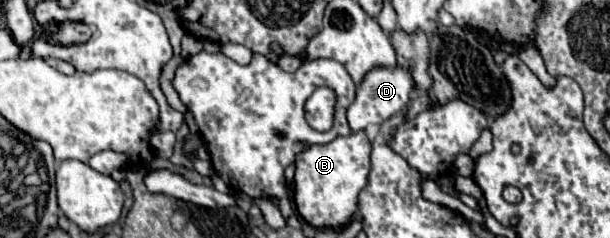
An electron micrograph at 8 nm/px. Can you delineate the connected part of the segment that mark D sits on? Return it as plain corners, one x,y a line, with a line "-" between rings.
379,67
379,69
373,69
371,73
367,73
367,77
363,79
363,83
357,89
355,101
351,103
351,107
347,111
351,131
363,131
367,125
381,125
383,121
387,121
395,113
403,111
409,103
409,93
413,89
415,87
411,81
411,73
401,67
395,67
395,69

